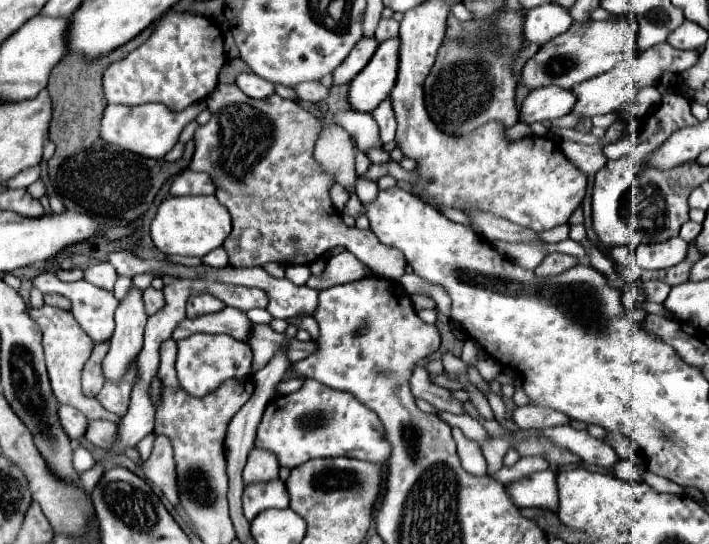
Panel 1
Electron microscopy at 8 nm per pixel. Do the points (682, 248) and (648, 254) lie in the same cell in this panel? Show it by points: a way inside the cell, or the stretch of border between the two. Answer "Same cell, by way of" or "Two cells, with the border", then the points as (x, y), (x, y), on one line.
Same cell, by way of (648, 264)

